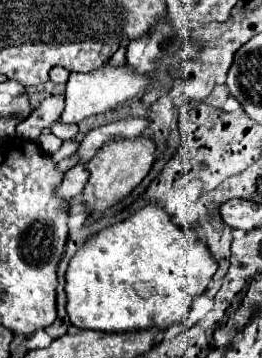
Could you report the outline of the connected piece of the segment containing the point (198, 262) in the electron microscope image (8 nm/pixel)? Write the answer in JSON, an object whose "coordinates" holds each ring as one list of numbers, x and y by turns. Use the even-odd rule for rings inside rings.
{"coordinates":[[151,203,79,247,65,275,67,313,79,329,121,333,169,327,187,319,193,299,207,289,215,271,217,263,197,233,177,225,163,207]]}

